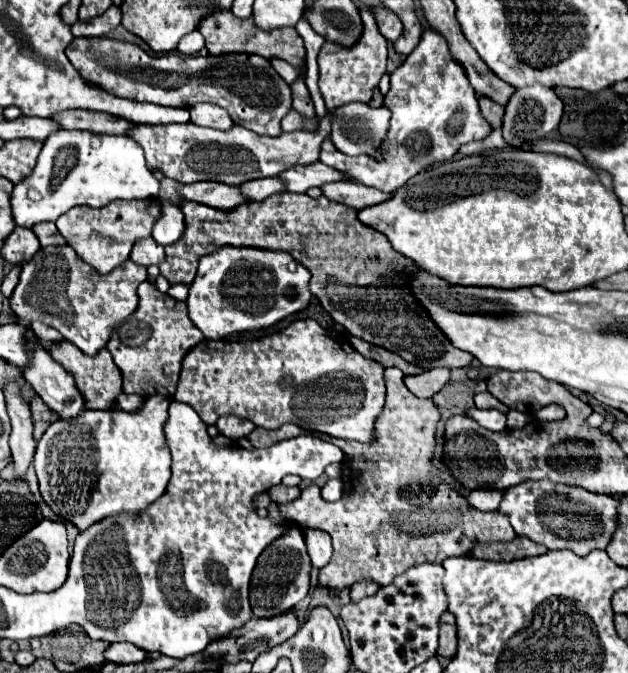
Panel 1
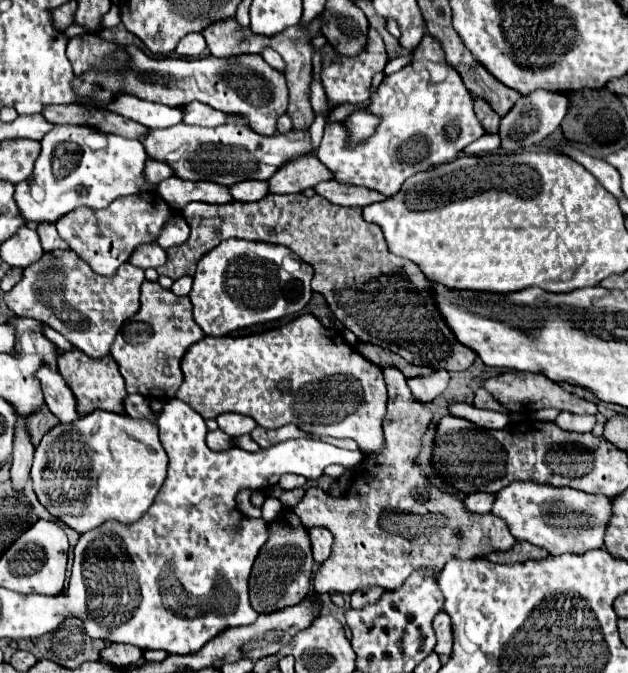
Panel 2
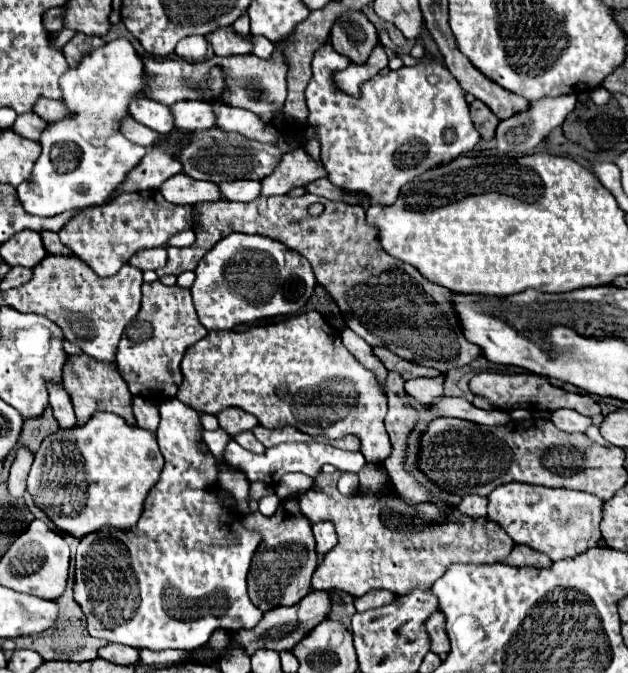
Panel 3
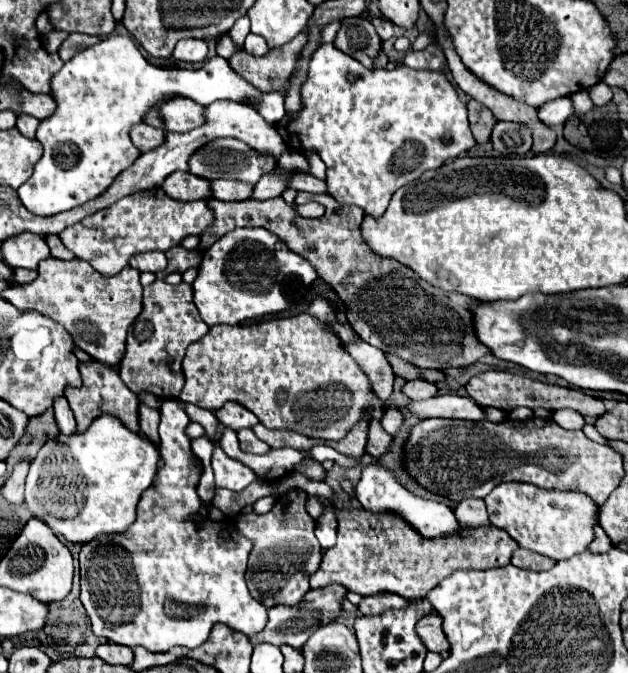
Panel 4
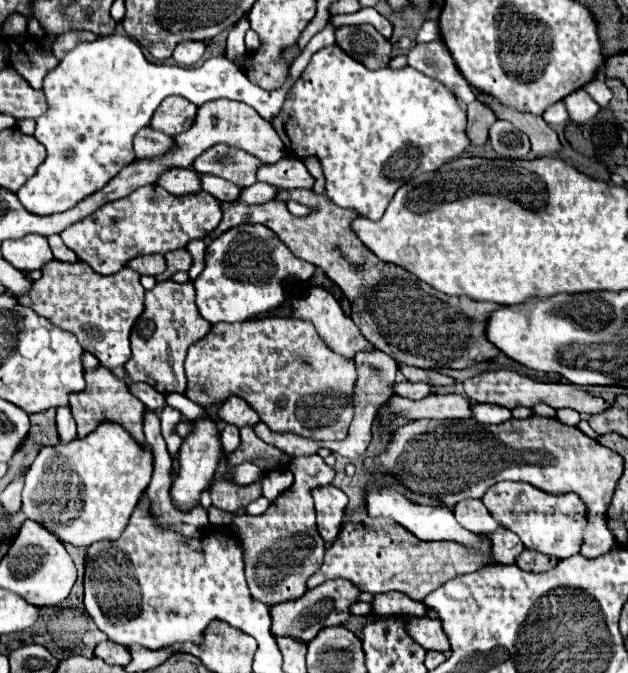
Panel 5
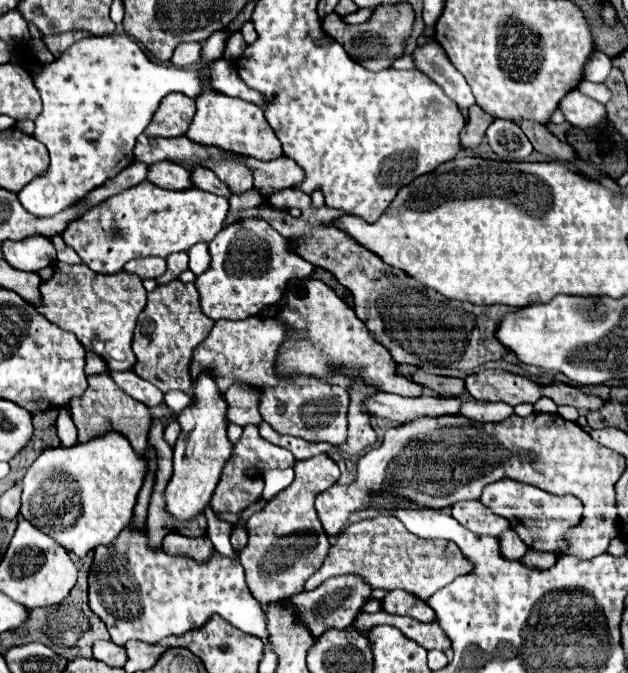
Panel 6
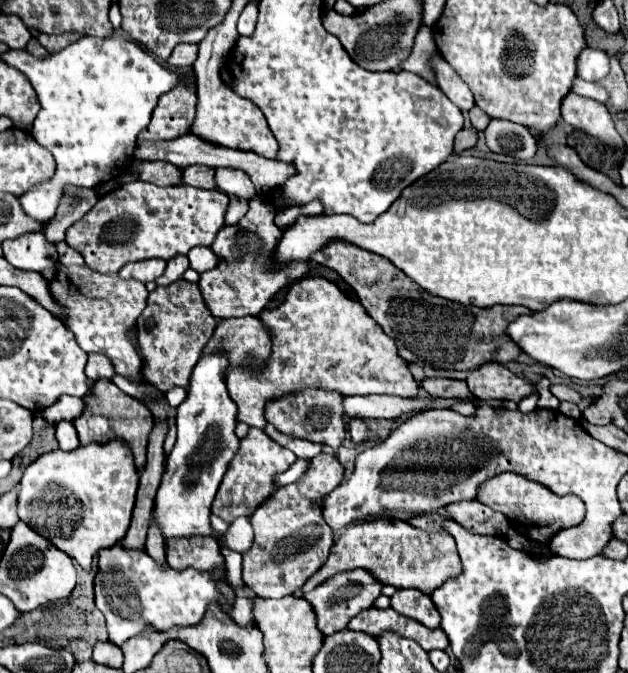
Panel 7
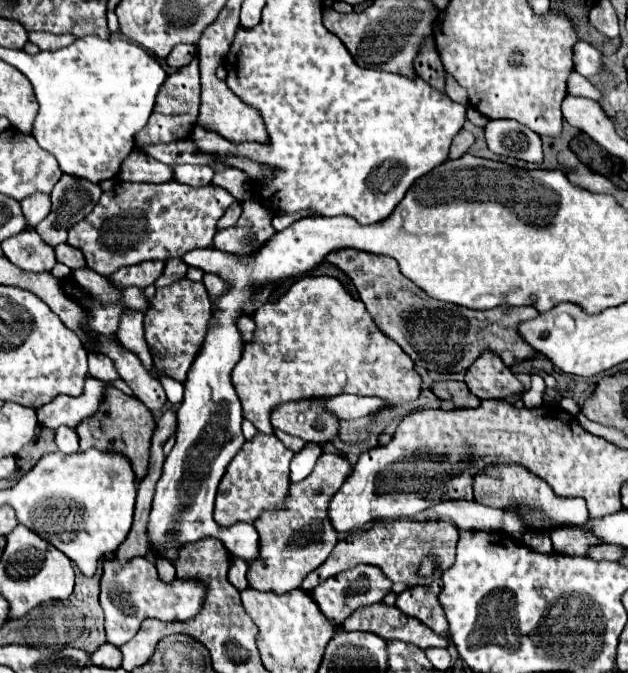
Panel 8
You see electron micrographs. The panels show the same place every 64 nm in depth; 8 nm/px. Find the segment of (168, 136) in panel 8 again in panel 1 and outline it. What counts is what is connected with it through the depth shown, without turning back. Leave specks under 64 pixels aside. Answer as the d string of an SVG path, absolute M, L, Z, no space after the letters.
M196 104L194 108L190 108L190 116L194 124L206 128L228 130L234 126L234 120L228 116L228 112L224 112L224 108L216 104Z

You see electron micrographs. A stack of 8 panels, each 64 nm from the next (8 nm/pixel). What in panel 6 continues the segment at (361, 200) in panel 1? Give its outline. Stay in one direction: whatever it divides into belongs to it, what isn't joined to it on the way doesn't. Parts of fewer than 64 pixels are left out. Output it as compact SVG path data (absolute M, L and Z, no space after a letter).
M242 156L242 160L254 172L254 186L258 190L266 190L266 194L268 190L278 192L282 188L294 188L304 178L304 170L292 158L286 156L280 156L272 162L262 162L248 156Z

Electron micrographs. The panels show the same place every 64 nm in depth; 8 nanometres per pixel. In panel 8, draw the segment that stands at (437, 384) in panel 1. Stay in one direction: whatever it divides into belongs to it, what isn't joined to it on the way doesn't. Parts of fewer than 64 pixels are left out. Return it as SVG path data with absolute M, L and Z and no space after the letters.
M304 276L296 280L290 290L278 302L266 302L254 314L256 336L252 344L246 344L244 354L236 368L232 370L232 384L240 396L244 408L244 418L250 420L260 432L272 434L270 412L278 404L310 398L310 396L336 396L336 394L356 394L356 396L378 396L390 404L412 402L420 396L422 380L414 372L412 360L402 352L402 348L384 336L374 320L368 316L364 304L352 298L336 278L330 276Z

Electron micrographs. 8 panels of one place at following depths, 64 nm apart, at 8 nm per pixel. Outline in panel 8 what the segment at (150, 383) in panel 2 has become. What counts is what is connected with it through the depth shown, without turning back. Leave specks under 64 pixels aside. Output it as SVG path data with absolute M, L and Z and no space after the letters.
M188 278L178 280L166 288L158 288L144 312L144 338L152 348L154 376L172 376L176 382L184 382L192 360L200 352L208 326L212 318L212 304L202 282L192 282Z

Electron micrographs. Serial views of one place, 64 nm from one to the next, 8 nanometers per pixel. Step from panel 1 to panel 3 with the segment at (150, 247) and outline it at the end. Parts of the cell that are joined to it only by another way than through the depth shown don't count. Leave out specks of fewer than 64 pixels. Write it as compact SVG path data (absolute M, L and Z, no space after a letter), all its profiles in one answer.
M152 248L152 250L136 252L136 256L132 256L130 264L142 272L144 270L158 270L166 264L166 248Z

